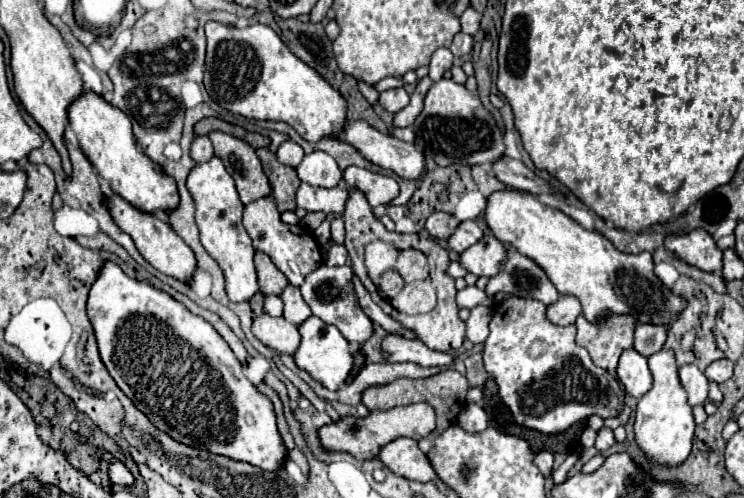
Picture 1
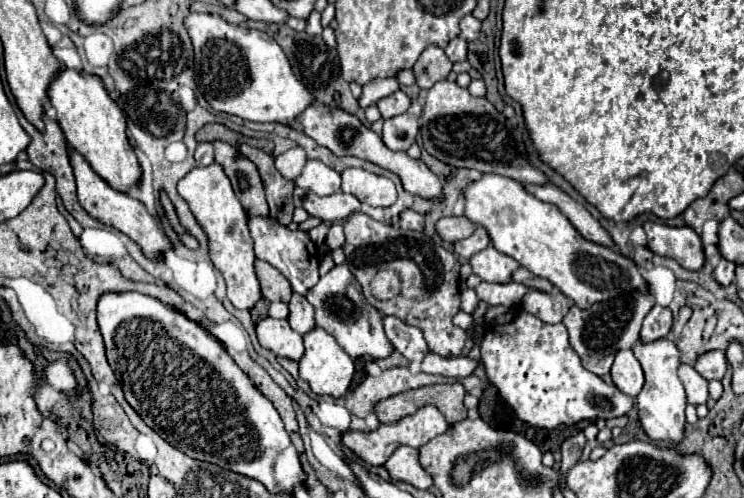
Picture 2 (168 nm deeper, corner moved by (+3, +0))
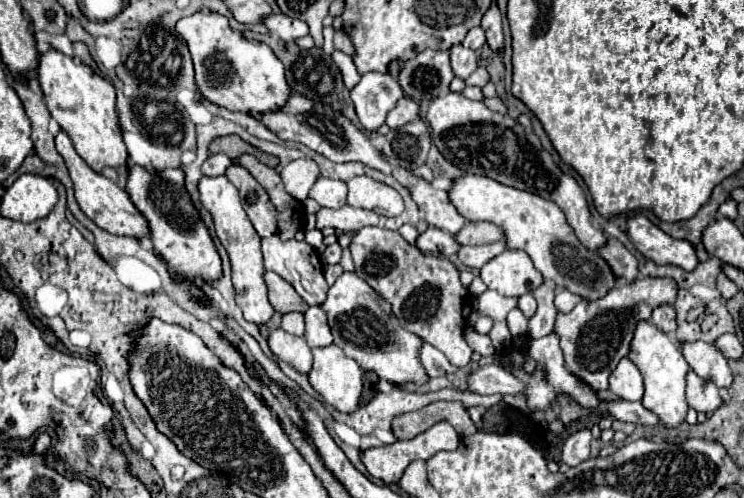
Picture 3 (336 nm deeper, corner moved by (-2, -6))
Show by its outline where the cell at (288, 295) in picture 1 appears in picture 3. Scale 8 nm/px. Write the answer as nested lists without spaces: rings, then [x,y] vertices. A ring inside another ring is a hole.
[[[310,306],[306,318],[306,342],[310,348],[324,348],[332,344],[332,332],[326,320],[326,312],[320,306]]]

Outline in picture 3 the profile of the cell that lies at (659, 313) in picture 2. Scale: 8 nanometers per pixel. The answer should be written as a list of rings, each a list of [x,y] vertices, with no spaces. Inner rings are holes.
[[[662,304],[652,312],[652,322],[666,334],[674,334],[676,330],[676,312],[670,304]]]

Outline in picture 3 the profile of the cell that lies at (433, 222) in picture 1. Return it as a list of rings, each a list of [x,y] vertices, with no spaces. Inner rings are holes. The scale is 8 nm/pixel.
[[[468,222],[456,236],[456,240],[466,246],[466,244],[492,244],[504,240],[504,232],[500,226],[492,222]]]

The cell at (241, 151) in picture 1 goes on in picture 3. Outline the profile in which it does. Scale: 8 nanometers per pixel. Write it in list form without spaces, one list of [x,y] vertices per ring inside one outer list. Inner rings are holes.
[[[232,164],[230,170],[226,170],[226,178],[238,188],[242,206],[256,232],[262,238],[276,234],[276,208],[270,202],[266,190],[252,178],[252,174],[246,168]]]

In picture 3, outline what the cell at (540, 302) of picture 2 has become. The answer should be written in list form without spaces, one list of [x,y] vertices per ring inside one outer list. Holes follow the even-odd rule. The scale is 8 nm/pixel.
[[[528,292],[528,294],[524,294],[524,296],[518,298],[518,308],[522,310],[522,314],[526,318],[532,318],[536,314],[536,300],[534,300],[532,292]]]

